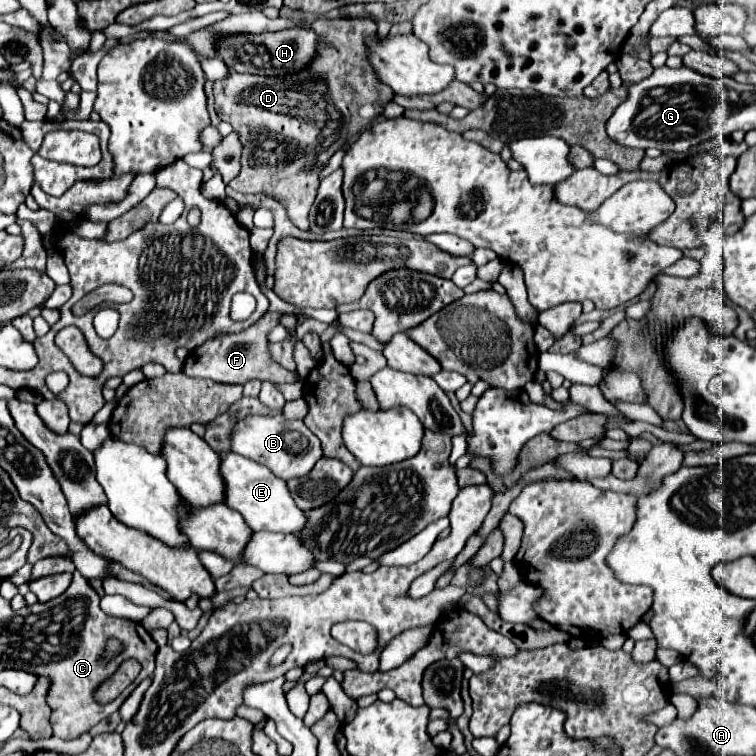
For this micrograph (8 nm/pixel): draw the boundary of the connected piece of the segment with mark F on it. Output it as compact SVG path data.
M267 312L259 322L255 322L253 326L249 326L247 330L243 330L239 334L225 334L225 336L217 336L217 338L205 342L197 350L189 352L189 356L183 364L183 372L189 378L211 378L211 380L223 382L223 384L245 384L249 380L295 382L297 376L289 370L285 370L279 362L275 362L269 352L267 336L279 324L281 316L285 316L285 314Z

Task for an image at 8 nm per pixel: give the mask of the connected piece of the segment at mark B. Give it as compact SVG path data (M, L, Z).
M247 416L243 418L231 436L231 448L235 454L251 458L259 464L265 464L283 480L301 478L301 474L309 474L319 458L323 458L319 438L303 424L303 420L285 420L279 416Z

